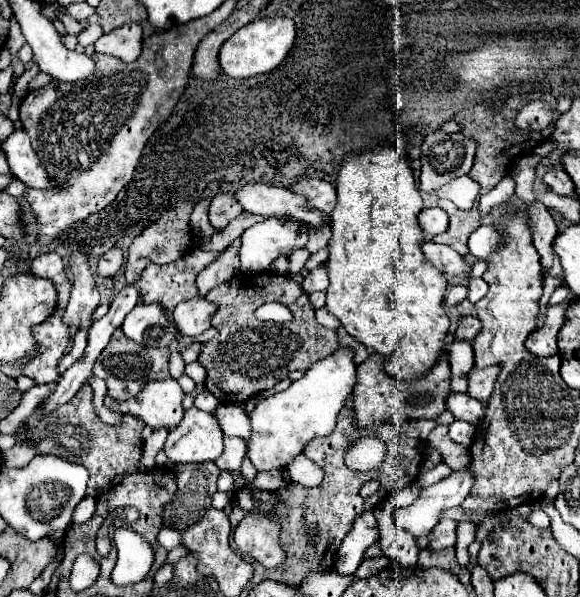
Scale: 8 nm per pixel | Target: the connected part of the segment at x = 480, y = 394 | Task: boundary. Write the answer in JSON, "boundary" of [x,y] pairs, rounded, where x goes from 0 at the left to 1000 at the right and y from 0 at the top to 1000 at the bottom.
{"boundary":[[[862,611],[834,615],[834,618],[814,615],[807,625],[807,662],[838,678],[848,652],[852,652],[852,638],[855,638],[859,625],[862,625]]]}

